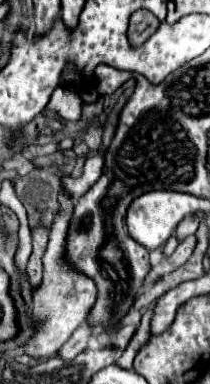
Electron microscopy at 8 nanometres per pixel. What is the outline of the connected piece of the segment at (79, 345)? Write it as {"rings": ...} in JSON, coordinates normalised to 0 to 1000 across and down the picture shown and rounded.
{"rings":[[[395,841],[395,846],[329,878],[329,888],[271,914],[271,930],[290,930],[290,935],[348,935],[367,919],[386,919],[386,914],[414,904],[414,888],[424,888],[433,867],[443,867],[443,857],[424,857],[414,841]]]}

